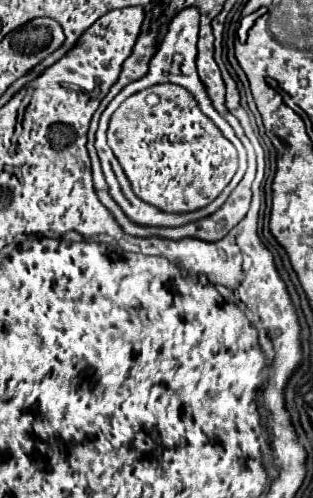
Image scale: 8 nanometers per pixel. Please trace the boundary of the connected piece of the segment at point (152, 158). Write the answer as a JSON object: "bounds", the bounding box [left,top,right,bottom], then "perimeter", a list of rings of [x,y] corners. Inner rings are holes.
{"bounds":[108,83,238,213],"perimeter":[[[172,83],[128,97],[110,119],[108,145],[114,149],[130,185],[136,187],[134,193],[170,213],[190,213],[210,205],[238,169],[236,147],[198,109],[194,97]]]}

